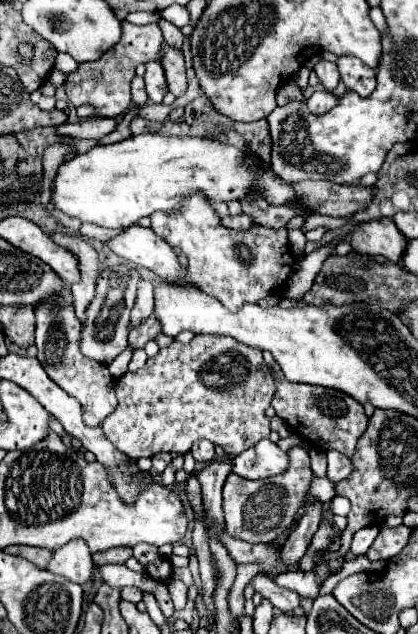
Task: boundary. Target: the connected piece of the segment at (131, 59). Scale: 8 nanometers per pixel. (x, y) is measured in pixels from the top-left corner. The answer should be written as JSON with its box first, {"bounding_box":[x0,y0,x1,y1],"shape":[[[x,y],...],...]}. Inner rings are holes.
{"bounding_box":[66,22,164,118],"shape":[[[124,22],[122,38],[114,48],[104,52],[102,58],[98,58],[96,62],[80,64],[78,70],[68,76],[66,94],[68,94],[70,102],[74,106],[84,106],[84,104],[94,106],[96,116],[110,116],[110,118],[122,116],[132,106],[130,82],[136,76],[136,66],[146,64],[150,60],[160,60],[162,44],[164,44],[164,36],[162,36],[158,22],[146,24],[146,26],[136,26],[136,24]]]}

